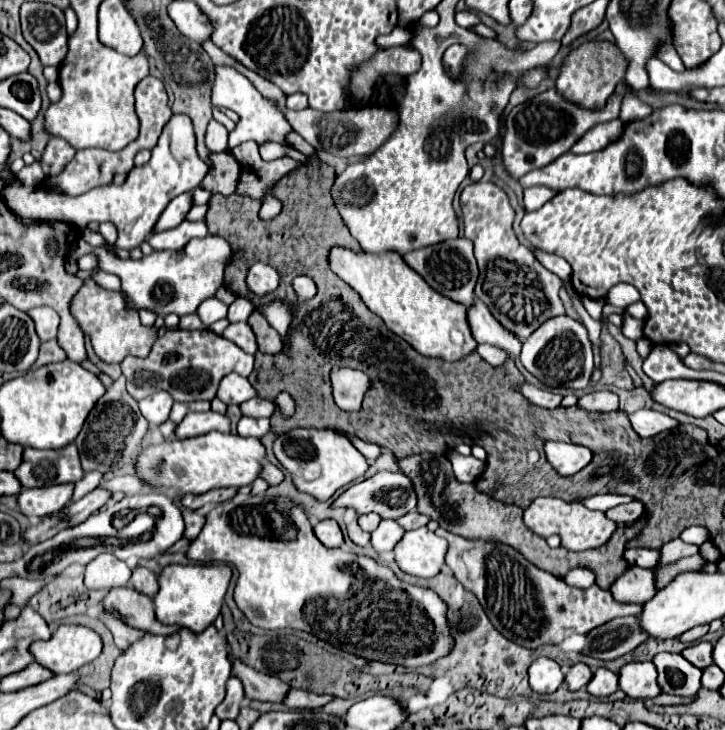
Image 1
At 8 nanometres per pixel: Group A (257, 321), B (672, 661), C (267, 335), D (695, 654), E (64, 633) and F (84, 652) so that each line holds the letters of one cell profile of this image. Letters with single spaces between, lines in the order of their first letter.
A C
B
D
E F

